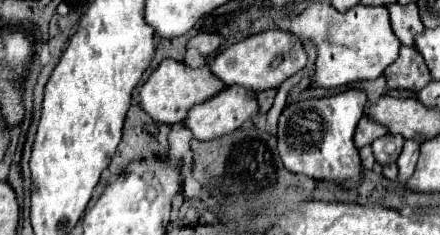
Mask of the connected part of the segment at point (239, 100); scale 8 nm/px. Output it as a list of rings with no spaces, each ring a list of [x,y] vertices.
[[[233,85],[213,95],[211,99],[191,107],[183,125],[193,131],[197,141],[209,141],[225,133],[233,133],[245,121],[251,121],[255,115],[255,93]]]

